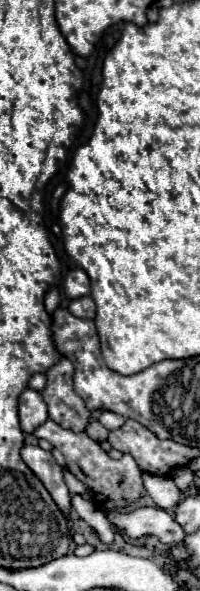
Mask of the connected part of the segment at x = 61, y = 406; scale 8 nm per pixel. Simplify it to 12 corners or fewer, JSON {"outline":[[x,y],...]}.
{"outline":[[66,357],[46,371],[42,397],[52,421],[84,431],[92,413],[72,389]]}

